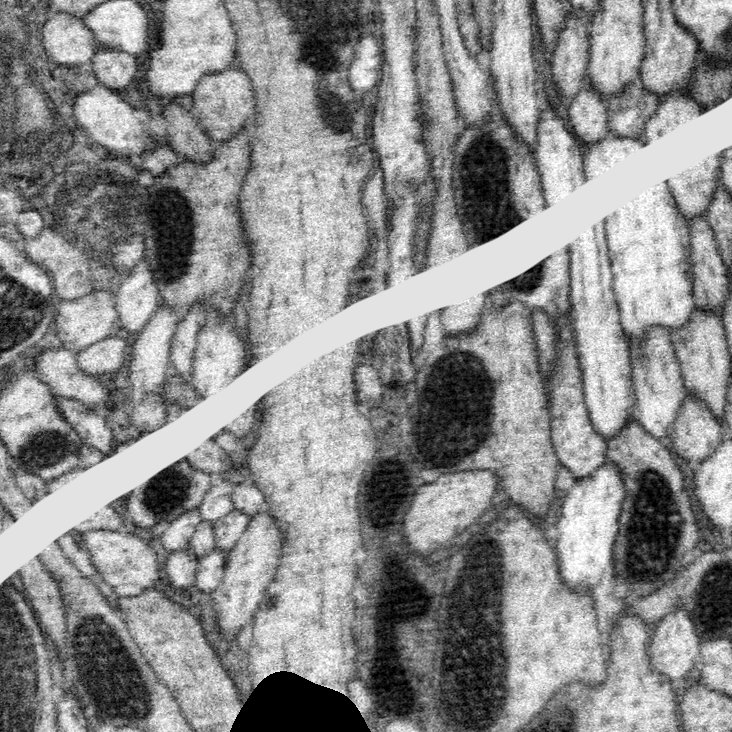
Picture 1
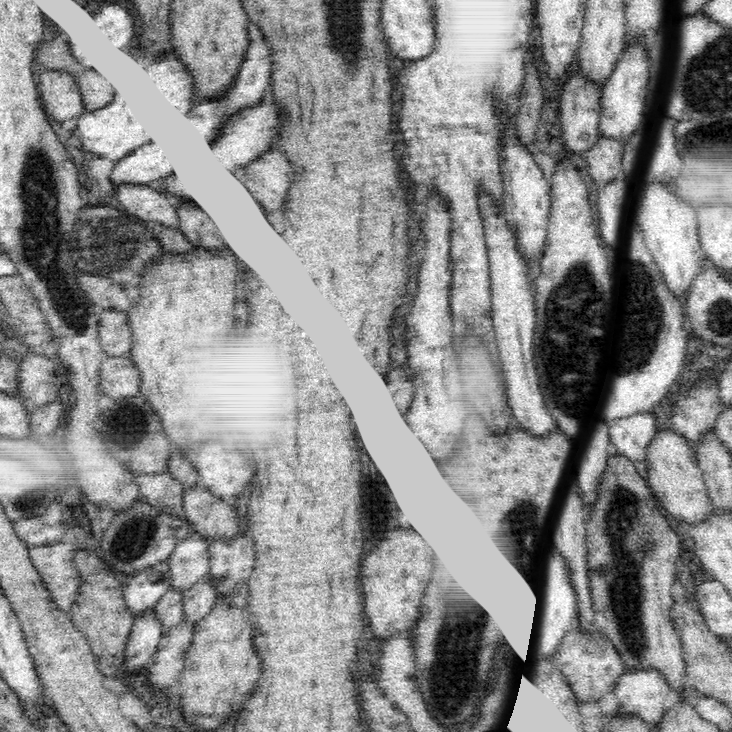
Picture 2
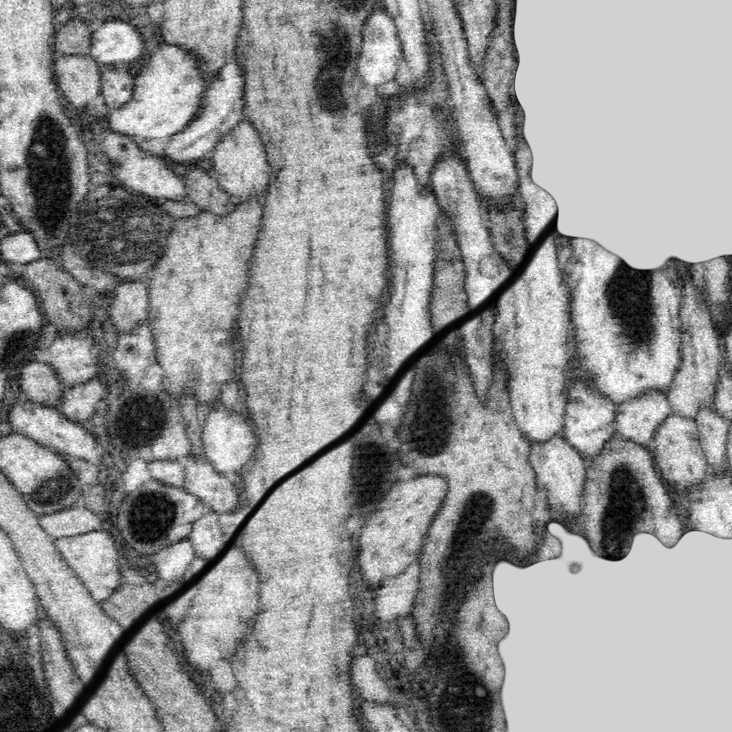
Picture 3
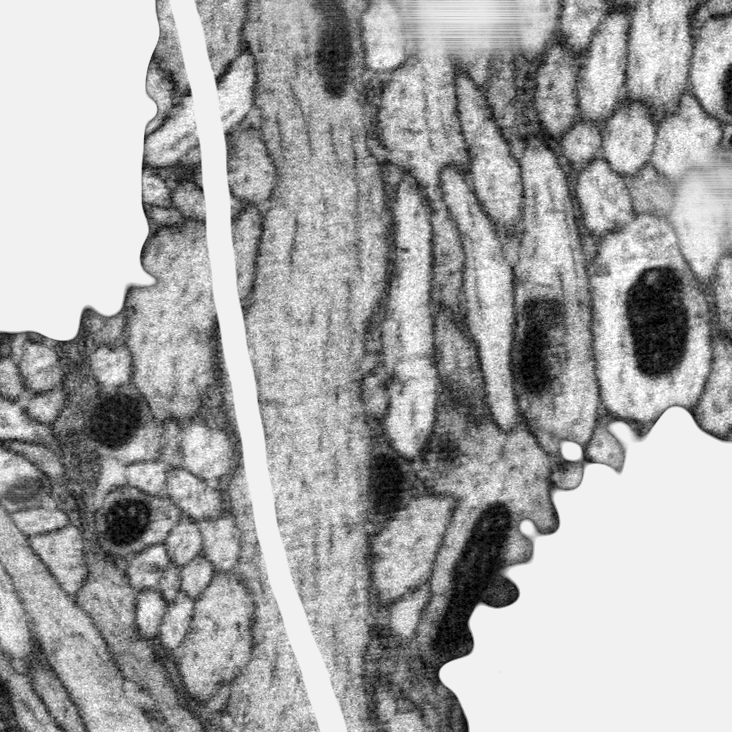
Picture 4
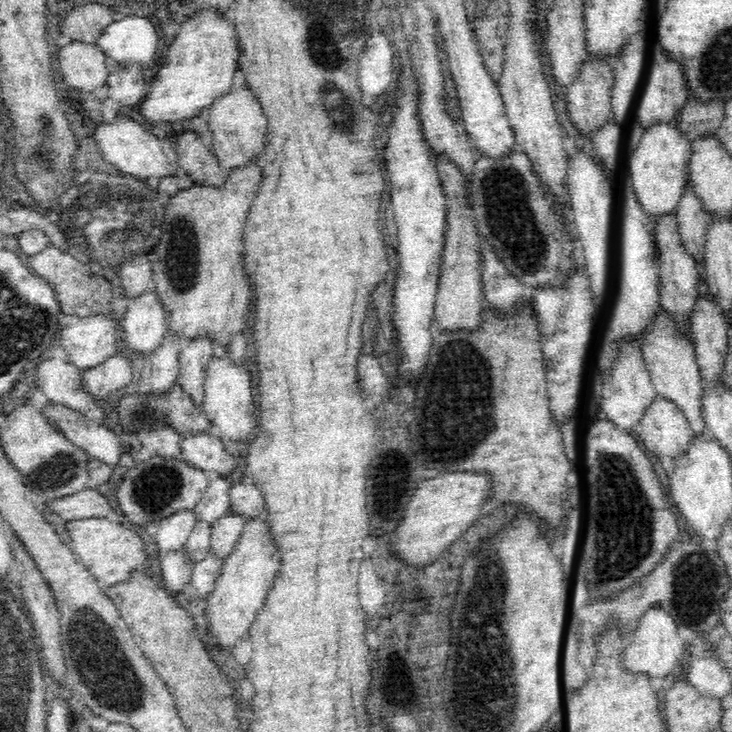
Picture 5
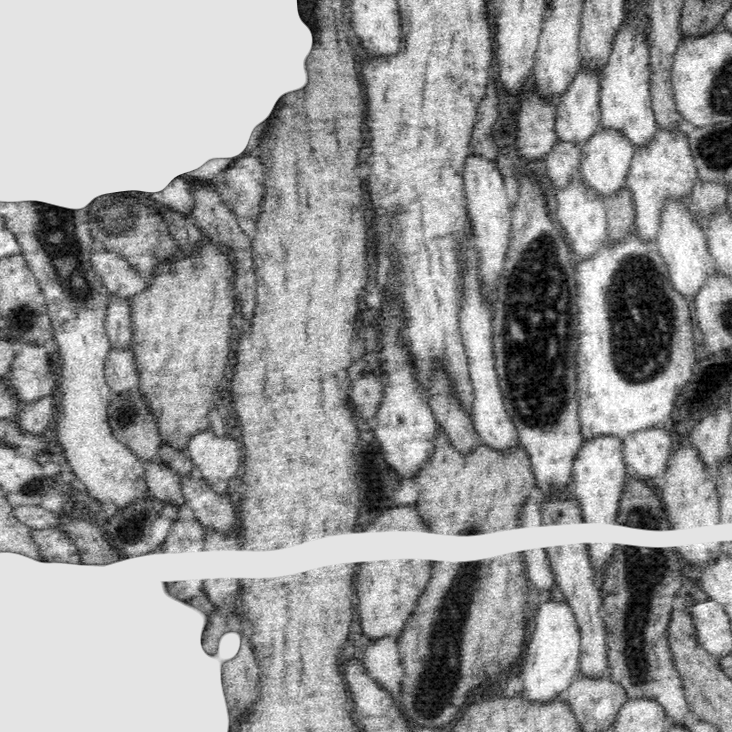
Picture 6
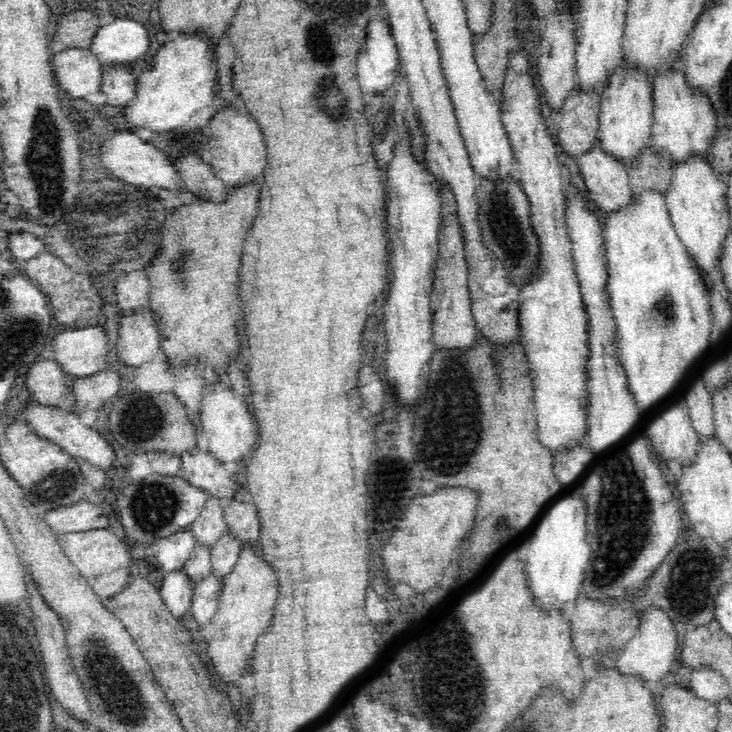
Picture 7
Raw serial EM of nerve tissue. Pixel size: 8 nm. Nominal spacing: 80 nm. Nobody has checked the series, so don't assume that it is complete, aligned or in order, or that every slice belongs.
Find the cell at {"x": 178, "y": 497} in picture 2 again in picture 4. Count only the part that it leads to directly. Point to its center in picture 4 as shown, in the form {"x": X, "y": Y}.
{"x": 151, "y": 476}

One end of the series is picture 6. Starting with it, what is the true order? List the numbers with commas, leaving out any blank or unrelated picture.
6, 2, 4, 3, 7, 5, 1

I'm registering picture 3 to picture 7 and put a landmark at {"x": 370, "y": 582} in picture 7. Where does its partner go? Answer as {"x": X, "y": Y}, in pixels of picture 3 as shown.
{"x": 351, "y": 561}

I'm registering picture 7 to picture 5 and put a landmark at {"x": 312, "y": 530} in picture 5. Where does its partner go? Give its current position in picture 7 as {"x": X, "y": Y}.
{"x": 311, "y": 538}

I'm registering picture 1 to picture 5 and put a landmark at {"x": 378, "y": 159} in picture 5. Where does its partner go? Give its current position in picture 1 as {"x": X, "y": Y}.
{"x": 367, "y": 148}

